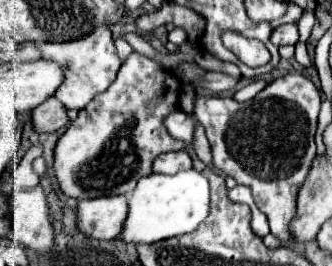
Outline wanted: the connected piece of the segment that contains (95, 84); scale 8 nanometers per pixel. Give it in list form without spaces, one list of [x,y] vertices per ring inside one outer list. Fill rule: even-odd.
[[[99,25],[97,29],[93,29],[85,37],[79,37],[77,41],[39,43],[39,51],[43,53],[43,59],[51,59],[51,61],[57,61],[57,63],[67,67],[65,81],[55,93],[55,97],[67,109],[79,109],[81,111],[97,93],[103,93],[111,85],[111,81],[117,77],[117,69],[121,67],[121,63],[115,55],[111,31],[105,25]],[[91,51],[93,51],[93,55],[91,55]],[[77,91],[81,91],[81,95],[75,95]]]

